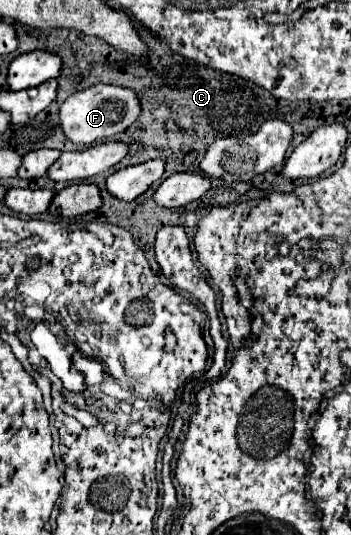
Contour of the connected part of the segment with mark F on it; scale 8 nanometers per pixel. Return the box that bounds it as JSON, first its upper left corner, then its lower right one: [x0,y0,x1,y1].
[58,84,140,146]

